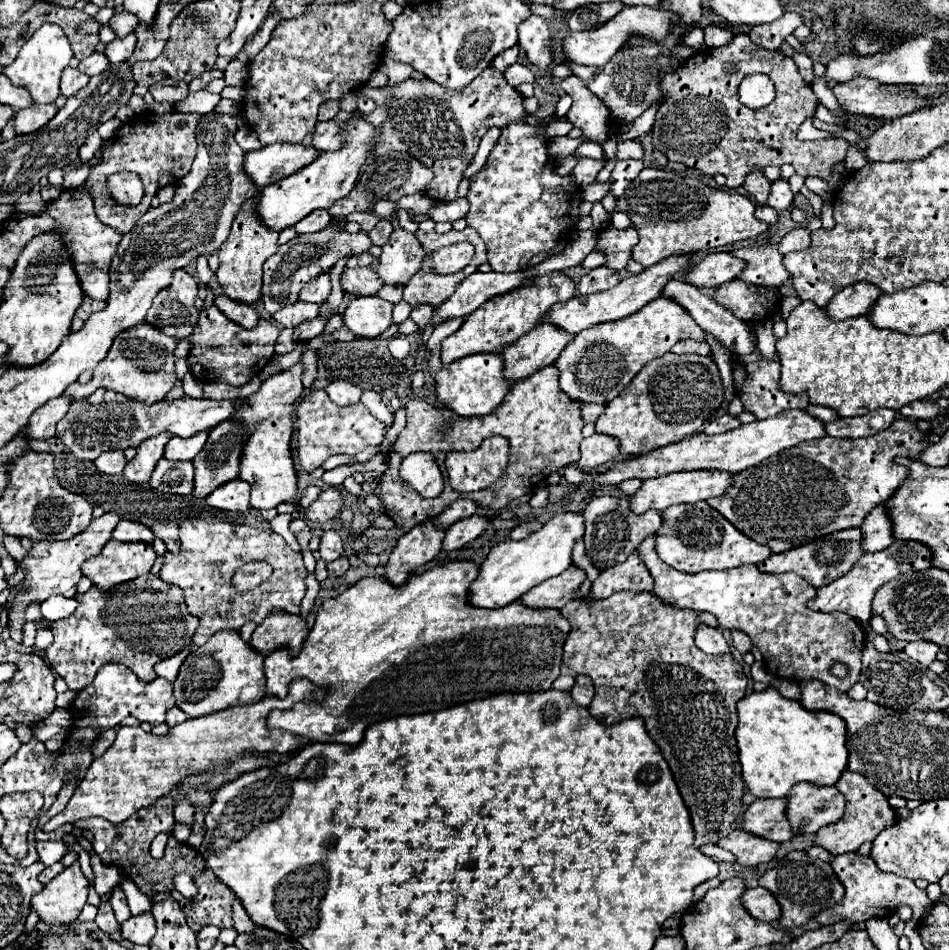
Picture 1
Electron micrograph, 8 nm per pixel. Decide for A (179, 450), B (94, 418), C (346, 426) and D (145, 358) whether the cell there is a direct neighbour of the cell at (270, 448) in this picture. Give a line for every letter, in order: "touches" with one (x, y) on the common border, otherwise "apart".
A: apart
B: touches (236, 406)
C: touches (293, 417)
D: apart

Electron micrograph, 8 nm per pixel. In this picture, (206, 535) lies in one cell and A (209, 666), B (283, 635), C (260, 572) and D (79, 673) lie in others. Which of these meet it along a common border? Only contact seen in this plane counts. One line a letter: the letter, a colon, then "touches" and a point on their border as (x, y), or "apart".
A: touches (214, 634)
B: touches (274, 610)
C: touches (254, 586)
D: touches (185, 604)

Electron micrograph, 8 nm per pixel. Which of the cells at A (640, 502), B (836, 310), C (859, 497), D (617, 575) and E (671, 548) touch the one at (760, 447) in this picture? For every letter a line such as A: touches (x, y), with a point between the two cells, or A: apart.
A: touches (689, 470)
B: apart
C: touches (780, 452)
D: apart
E: apart

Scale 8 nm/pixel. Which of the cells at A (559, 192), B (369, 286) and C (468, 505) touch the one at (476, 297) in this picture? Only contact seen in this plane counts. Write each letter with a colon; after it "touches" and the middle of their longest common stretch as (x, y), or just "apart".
A: touches (507, 272)
B: apart
C: apart

